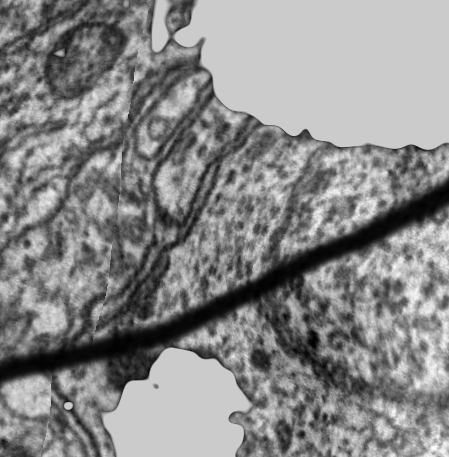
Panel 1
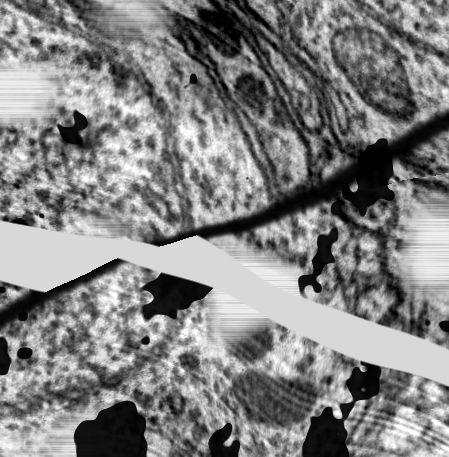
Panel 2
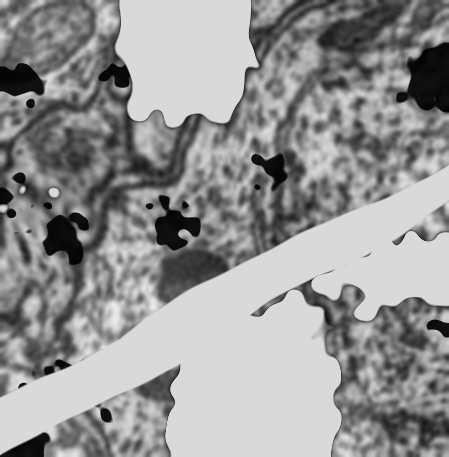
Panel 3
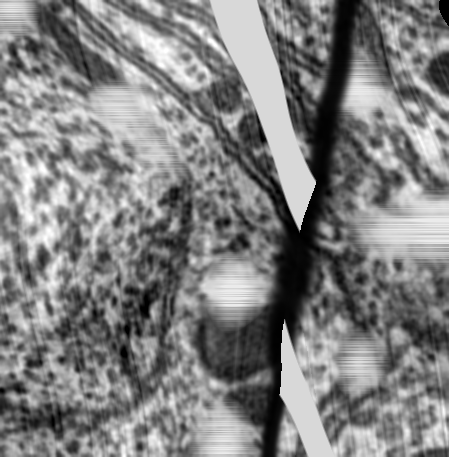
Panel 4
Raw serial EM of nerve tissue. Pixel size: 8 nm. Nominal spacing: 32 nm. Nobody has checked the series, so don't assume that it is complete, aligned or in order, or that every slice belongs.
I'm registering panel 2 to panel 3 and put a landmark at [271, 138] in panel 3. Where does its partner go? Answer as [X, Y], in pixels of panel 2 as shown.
[184, 134]

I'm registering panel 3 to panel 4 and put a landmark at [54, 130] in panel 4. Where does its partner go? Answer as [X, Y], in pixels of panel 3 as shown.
[401, 124]

